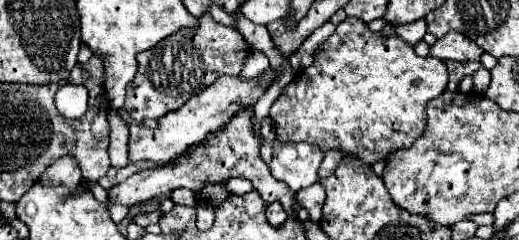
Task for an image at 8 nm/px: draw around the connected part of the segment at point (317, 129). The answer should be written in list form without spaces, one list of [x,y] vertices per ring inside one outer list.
[[[350,18],[336,26],[328,40],[314,50],[314,62],[302,68],[296,78],[284,88],[282,96],[270,108],[276,140],[308,142],[322,152],[338,148],[346,156],[352,154],[364,164],[372,166],[378,160],[386,160],[398,148],[414,142],[426,128],[426,102],[446,90],[448,72],[446,64],[438,58],[420,58],[410,44],[398,36],[382,36],[372,32],[362,20]]]

